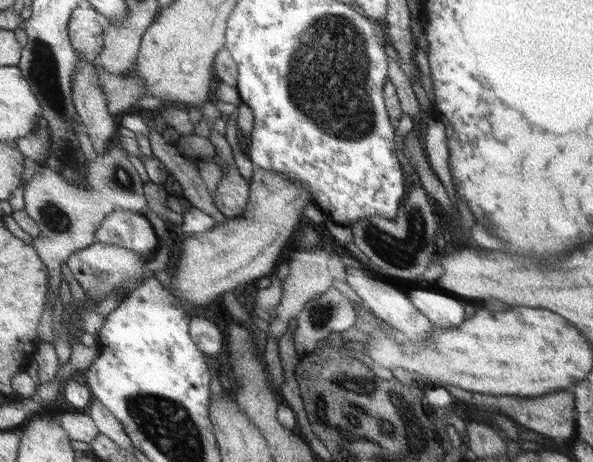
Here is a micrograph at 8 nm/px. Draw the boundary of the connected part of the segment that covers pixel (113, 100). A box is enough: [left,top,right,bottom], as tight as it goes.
[97,68,145,115]

